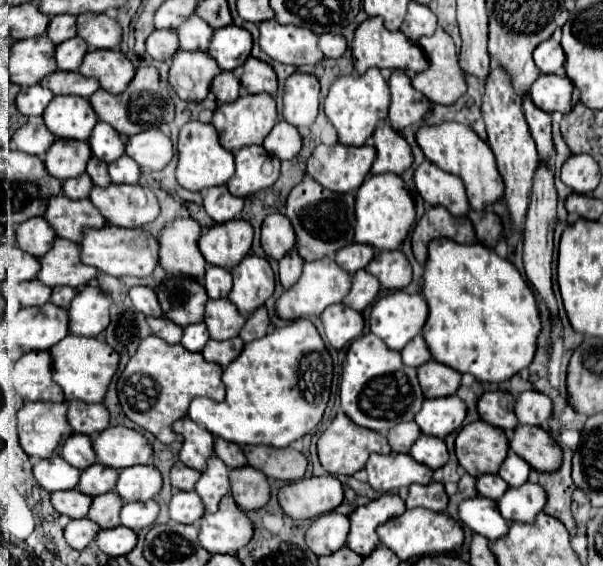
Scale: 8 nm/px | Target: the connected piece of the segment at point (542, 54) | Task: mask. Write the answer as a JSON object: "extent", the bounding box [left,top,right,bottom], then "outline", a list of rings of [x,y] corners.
{"extent":[533,39,565,73],"outline":[[[547,39],[533,51],[533,59],[541,73],[557,73],[565,63],[565,53],[555,39]]]}

